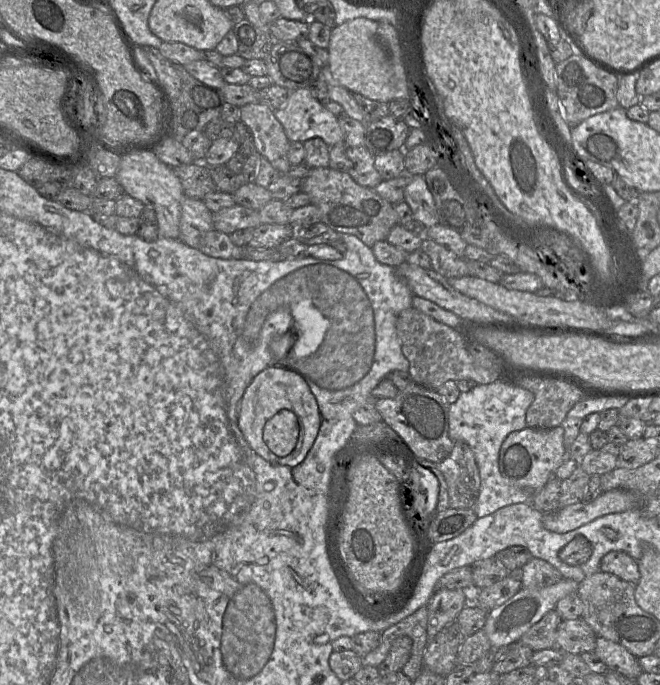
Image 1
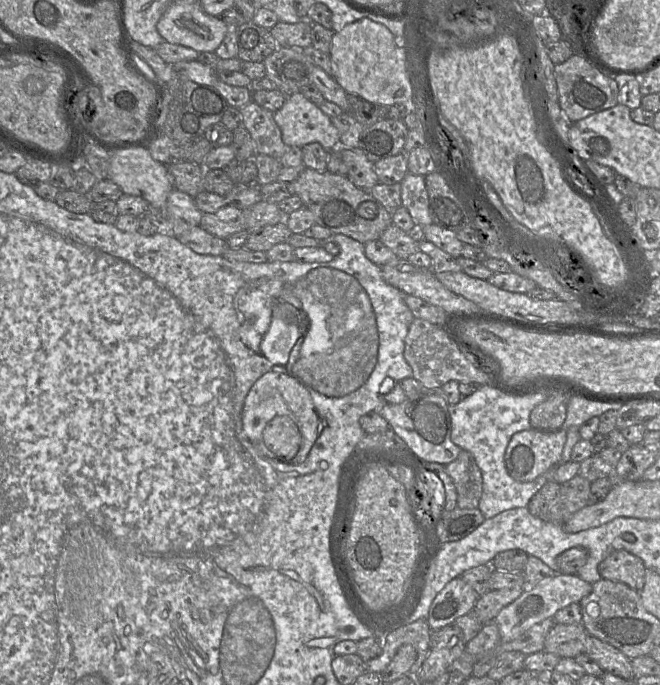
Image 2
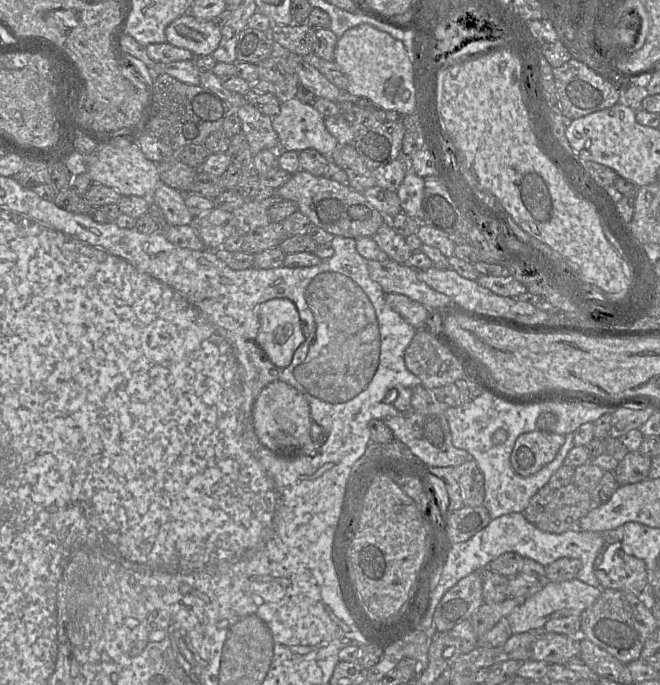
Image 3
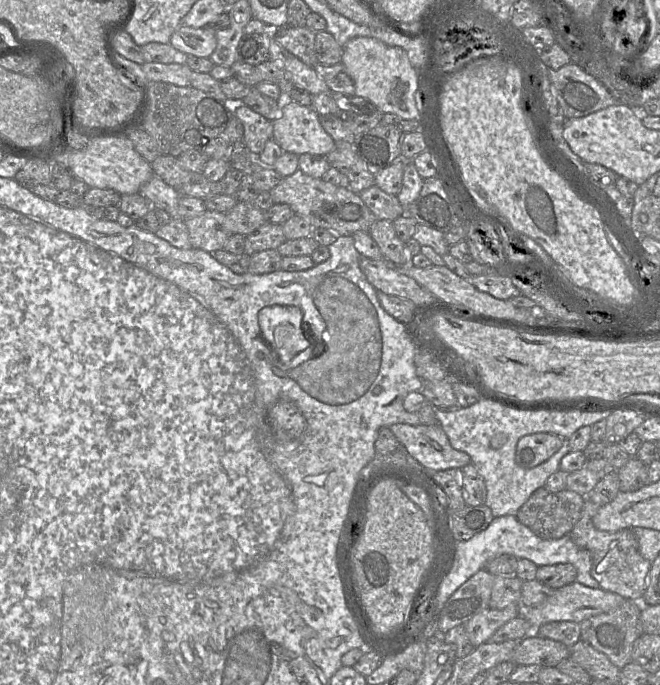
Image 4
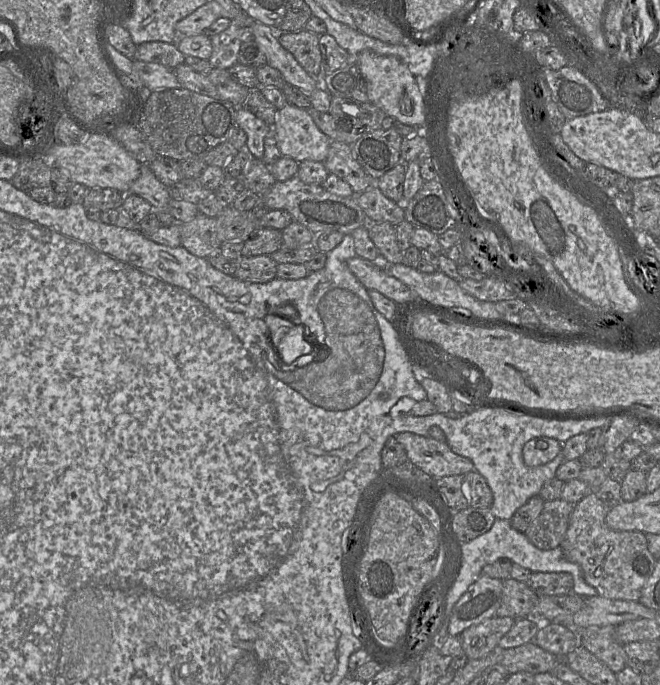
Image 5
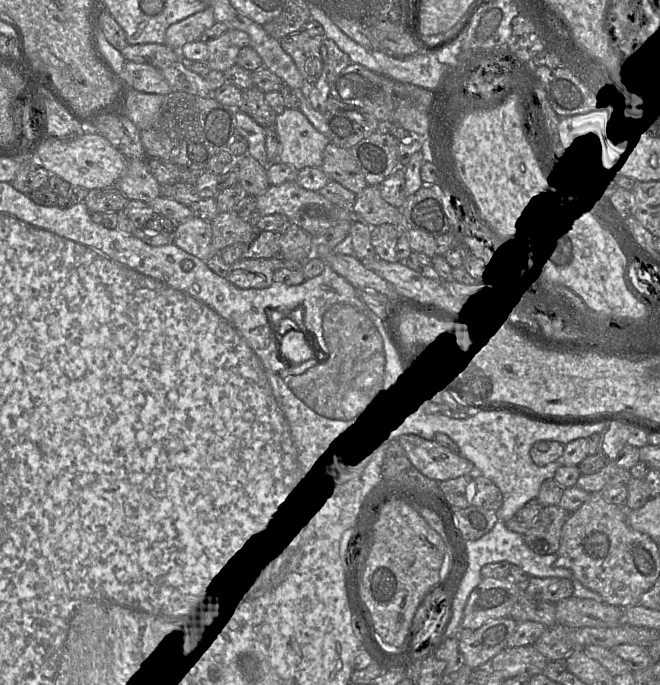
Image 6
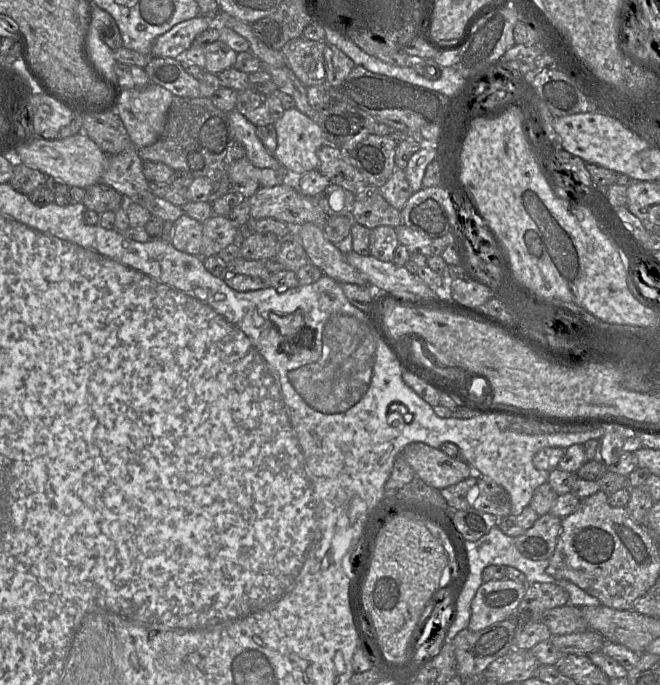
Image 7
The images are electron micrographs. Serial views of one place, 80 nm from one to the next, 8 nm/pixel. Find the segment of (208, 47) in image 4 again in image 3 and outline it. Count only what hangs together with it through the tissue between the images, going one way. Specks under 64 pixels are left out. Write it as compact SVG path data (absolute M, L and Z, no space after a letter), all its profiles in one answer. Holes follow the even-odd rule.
M187 13L171 22L165 29L167 42L173 46L190 50L194 55L212 55L221 41L221 27L213 21L200 21Z

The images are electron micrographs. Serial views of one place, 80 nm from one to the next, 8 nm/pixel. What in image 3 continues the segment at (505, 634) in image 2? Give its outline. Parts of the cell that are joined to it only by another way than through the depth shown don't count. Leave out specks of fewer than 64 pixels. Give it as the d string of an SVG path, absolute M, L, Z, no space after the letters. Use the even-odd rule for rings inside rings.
M578 578L562 581L543 583L543 587L533 596L524 600L506 618L510 624L513 634L528 631L541 631L544 625L551 619L581 615L601 595L601 587L590 586Z

